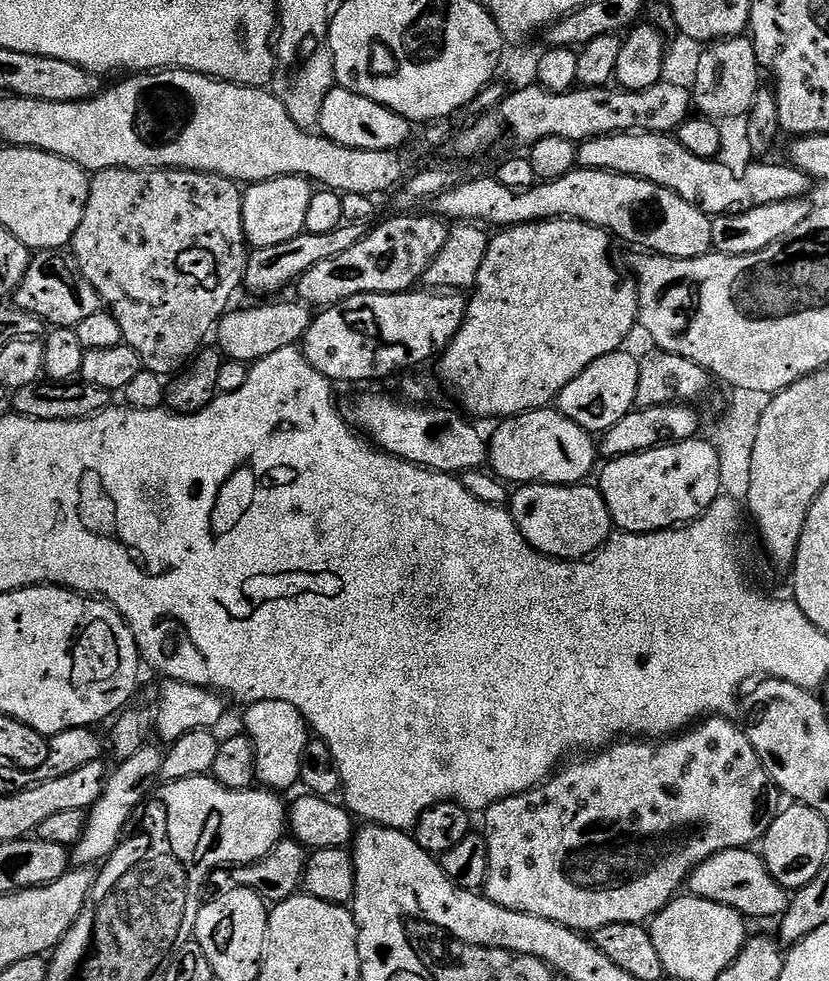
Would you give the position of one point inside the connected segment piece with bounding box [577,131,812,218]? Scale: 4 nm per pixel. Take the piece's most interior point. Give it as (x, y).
(717, 190)

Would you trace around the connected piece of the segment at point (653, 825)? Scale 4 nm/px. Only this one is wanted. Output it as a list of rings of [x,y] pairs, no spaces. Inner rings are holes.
[[[708,718],[703,722],[697,723],[695,726],[689,727],[687,730],[679,733],[675,738],[660,738],[655,742],[649,742],[644,738],[628,738],[623,742],[613,743],[611,746],[603,749],[593,760],[576,760],[573,764],[565,763],[563,767],[559,769],[555,774],[548,777],[543,784],[538,788],[531,788],[528,792],[523,792],[517,796],[511,796],[506,798],[502,802],[498,802],[494,806],[490,806],[483,813],[482,819],[488,823],[488,832],[486,831],[486,839],[488,842],[488,853],[490,854],[490,870],[488,871],[488,877],[484,883],[482,892],[487,896],[489,900],[493,900],[498,906],[502,906],[506,910],[514,910],[515,912],[525,912],[531,916],[537,916],[538,918],[546,918],[550,922],[558,922],[562,926],[571,928],[574,932],[581,934],[595,934],[602,926],[610,926],[611,924],[644,924],[651,921],[653,916],[657,916],[658,913],[670,903],[672,899],[685,887],[688,875],[699,866],[702,862],[706,862],[706,858],[710,858],[714,854],[718,854],[722,850],[730,850],[731,848],[748,848],[749,846],[761,839],[764,833],[768,831],[773,820],[778,815],[778,807],[776,803],[782,800],[781,793],[778,791],[775,784],[773,784],[770,774],[762,766],[762,762],[758,758],[758,754],[754,750],[754,746],[750,742],[747,731],[743,727],[740,728],[736,724],[731,724],[731,719],[728,718]]]

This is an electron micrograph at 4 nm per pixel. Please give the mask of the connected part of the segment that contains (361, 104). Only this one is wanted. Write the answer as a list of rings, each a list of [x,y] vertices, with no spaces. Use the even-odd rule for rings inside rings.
[[[334,86],[330,94],[326,94],[326,102],[322,104],[319,131],[329,140],[338,142],[347,148],[358,150],[374,150],[375,152],[391,152],[405,147],[408,135],[413,125],[408,119],[398,115],[394,110],[388,109],[378,102],[354,94],[345,88]]]

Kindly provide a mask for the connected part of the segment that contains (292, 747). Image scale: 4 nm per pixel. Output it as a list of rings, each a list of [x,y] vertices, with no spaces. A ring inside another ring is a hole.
[[[277,700],[250,704],[243,710],[243,731],[254,742],[256,751],[257,781],[269,790],[297,787],[300,784],[302,758],[310,739],[310,729],[304,721],[304,715],[294,710],[290,702]]]

